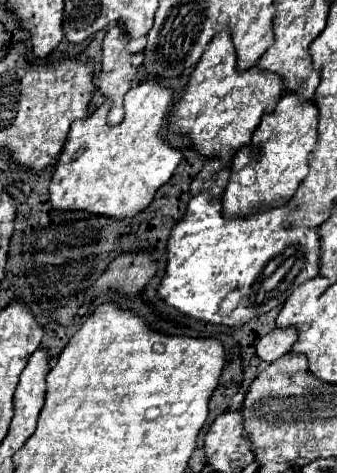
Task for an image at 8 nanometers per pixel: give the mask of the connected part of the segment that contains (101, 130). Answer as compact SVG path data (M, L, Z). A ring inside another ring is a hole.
M149 77L141 83L137 83L135 87L129 89L129 93L125 95L125 119L119 125L109 125L107 123L107 113L111 109L111 99L105 99L103 105L99 105L89 117L79 119L71 125L67 143L59 155L57 161L57 169L53 173L53 181L51 181L51 205L53 209L83 209L89 213L97 213L97 215L107 215L113 219L125 219L125 217L133 217L139 211L143 211L155 191L165 185L173 171L177 169L177 165L183 159L181 149L171 147L169 143L165 143L163 139L163 121L169 117L171 113L171 105L175 103L175 89L171 87L161 87L159 79Z

